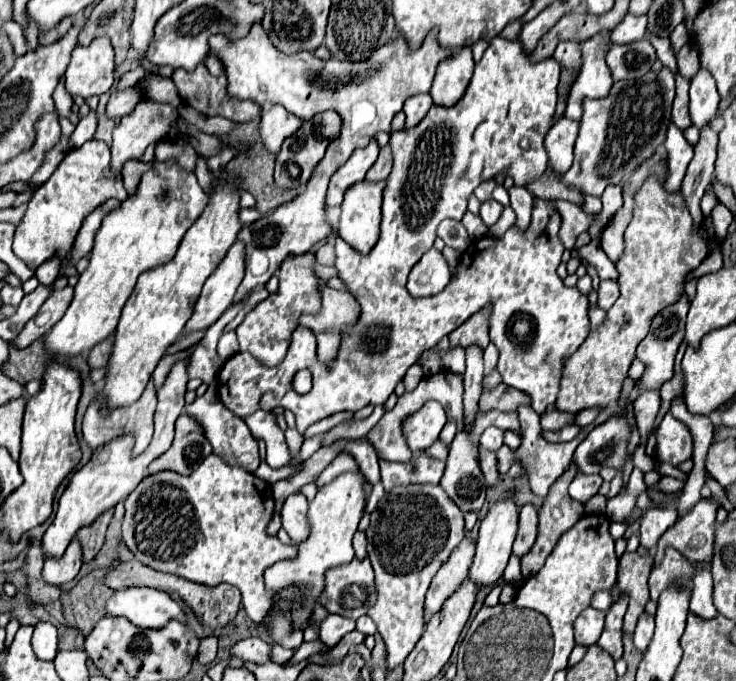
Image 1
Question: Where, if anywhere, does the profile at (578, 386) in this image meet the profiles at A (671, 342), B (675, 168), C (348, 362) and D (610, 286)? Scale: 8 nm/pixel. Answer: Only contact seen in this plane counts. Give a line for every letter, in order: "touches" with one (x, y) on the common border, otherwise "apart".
A: touches (651, 320)
B: touches (667, 190)
C: touches (564, 366)
D: touches (618, 295)

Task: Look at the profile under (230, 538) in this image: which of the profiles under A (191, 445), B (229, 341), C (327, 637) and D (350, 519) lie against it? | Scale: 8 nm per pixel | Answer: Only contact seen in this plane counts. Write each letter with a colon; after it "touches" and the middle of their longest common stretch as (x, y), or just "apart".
A: touches (177, 470)
B: apart
C: apart
D: touches (264, 583)

